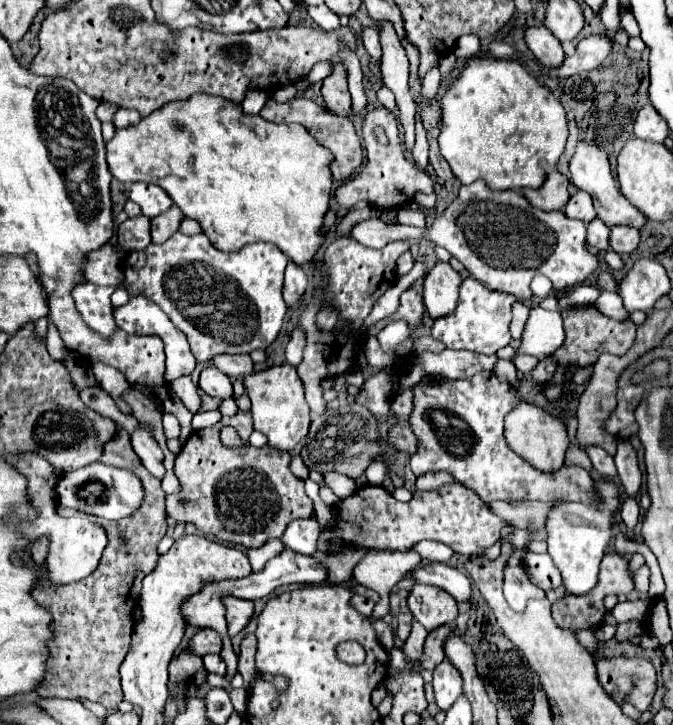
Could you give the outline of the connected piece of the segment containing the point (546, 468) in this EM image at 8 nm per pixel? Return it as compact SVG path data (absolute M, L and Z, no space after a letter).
M520 402L518 408L514 408L508 416L506 416L506 430L504 430L506 442L508 446L528 464L536 466L540 472L556 472L556 468L560 468L564 464L564 454L570 446L568 434L566 434L566 426L552 414L548 414L546 410Z

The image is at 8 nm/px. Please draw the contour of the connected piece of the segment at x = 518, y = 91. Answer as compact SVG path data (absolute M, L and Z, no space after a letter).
M468 60L456 82L442 100L444 130L438 136L440 154L450 164L460 184L484 180L492 190L540 188L546 180L546 162L558 162L568 138L566 112L554 94L536 82L518 62L512 60Z

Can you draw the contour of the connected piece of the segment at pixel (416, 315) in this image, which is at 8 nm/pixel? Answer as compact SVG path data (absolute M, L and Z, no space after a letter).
M406 290L400 297L400 305L396 313L392 316L393 320L408 320L410 328L414 330L416 324L420 322L422 318L422 312L424 312L424 304L422 304L422 296L414 290Z

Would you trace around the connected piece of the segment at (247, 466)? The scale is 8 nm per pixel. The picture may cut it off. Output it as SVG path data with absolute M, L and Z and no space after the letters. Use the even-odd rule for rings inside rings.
M238 410L234 416L222 416L220 422L212 428L192 432L190 438L184 442L180 454L176 456L174 472L180 480L180 492L166 496L168 516L172 516L178 522L190 522L200 532L216 536L216 540L220 542L232 542L244 548L260 548L268 540L280 538L292 520L312 516L312 500L304 492L304 480L296 478L290 472L290 454L274 450L270 446L254 448L248 440L252 432L252 412L248 410ZM222 426L234 426L244 444L240 448L224 448L216 438L216 432L220 432Z

